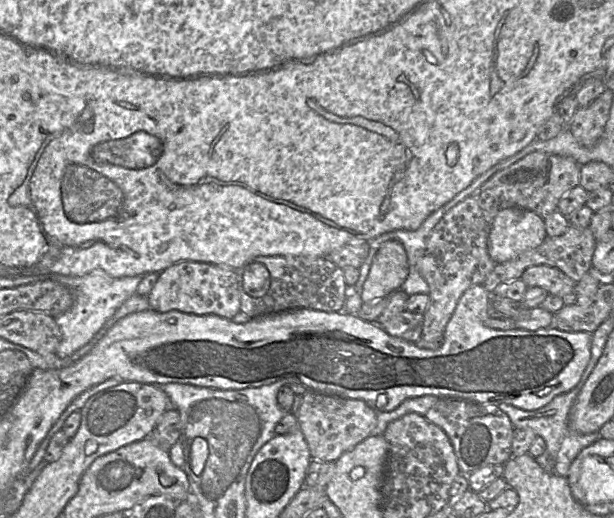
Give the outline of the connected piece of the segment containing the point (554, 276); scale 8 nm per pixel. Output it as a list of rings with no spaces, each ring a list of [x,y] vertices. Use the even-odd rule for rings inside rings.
[[[547,265],[529,267],[523,272],[521,279],[527,287],[540,287],[549,295],[563,298],[565,305],[575,303],[574,292],[577,283],[555,267]]]

